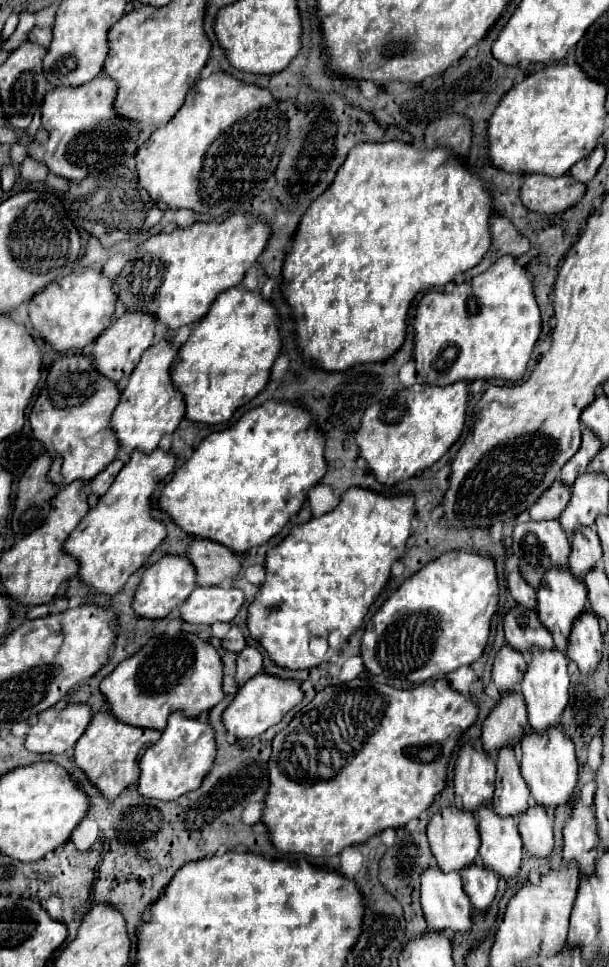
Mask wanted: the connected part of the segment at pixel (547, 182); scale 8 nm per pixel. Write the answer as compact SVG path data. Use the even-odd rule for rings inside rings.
M532 173L524 177L520 189L522 203L538 213L558 213L570 209L582 199L586 183L574 179L570 173L564 177L548 177L542 173Z

